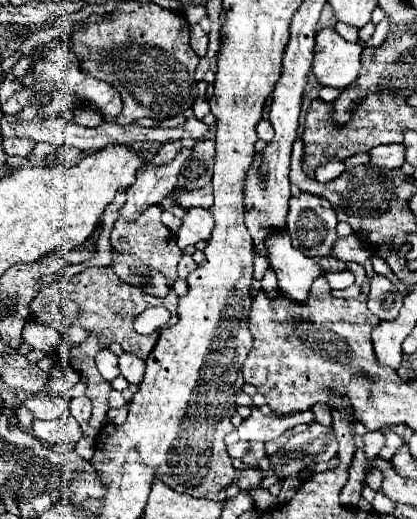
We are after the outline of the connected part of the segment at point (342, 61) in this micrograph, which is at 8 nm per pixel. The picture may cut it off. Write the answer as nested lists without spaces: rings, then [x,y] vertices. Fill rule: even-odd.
[[[333,27],[321,29],[315,37],[313,57],[313,73],[317,81],[325,87],[349,87],[359,75],[361,51],[361,43],[345,41]]]

